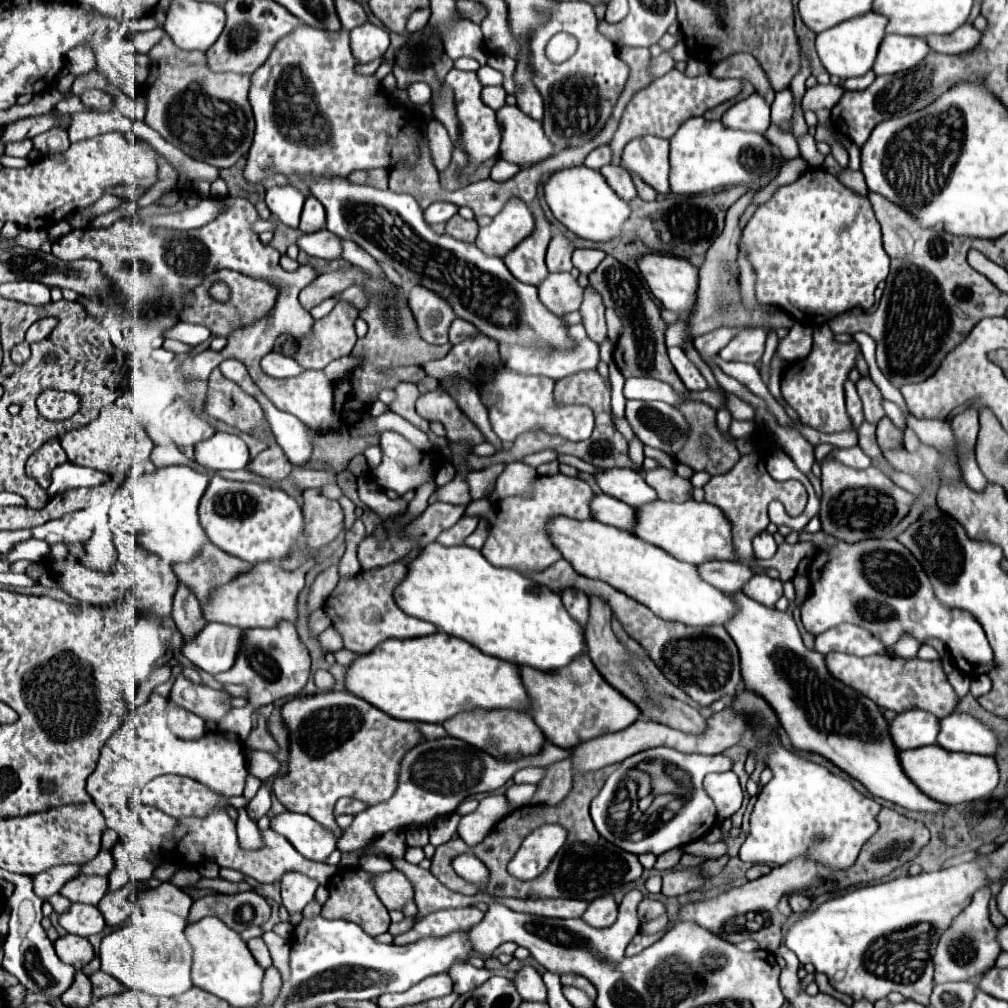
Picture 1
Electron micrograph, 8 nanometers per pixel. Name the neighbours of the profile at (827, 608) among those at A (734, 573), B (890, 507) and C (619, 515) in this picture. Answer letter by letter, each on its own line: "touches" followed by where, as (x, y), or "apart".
A: apart
B: touches (863, 540)
C: apart

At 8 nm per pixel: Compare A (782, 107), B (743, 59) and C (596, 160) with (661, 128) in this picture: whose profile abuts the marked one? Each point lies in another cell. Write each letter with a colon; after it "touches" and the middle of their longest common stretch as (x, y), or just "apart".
A: apart
B: touches (725, 78)
C: touches (611, 152)

